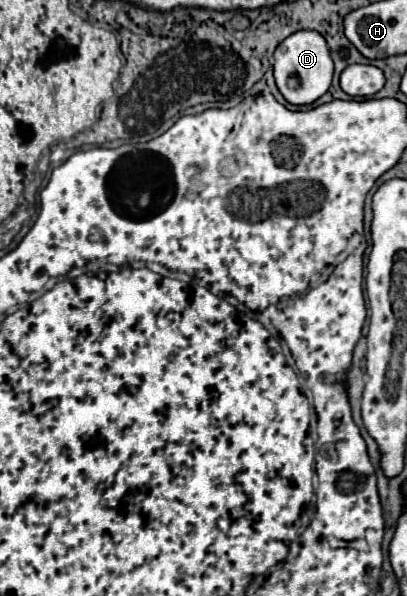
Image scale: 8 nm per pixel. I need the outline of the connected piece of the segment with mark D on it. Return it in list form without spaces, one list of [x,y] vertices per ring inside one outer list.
[[[299,30],[287,36],[287,40],[283,40],[275,48],[273,68],[275,68],[277,88],[291,104],[315,102],[319,96],[323,96],[329,90],[333,78],[333,60],[327,42],[323,40],[323,36],[319,36],[319,32],[311,32],[311,30]]]

